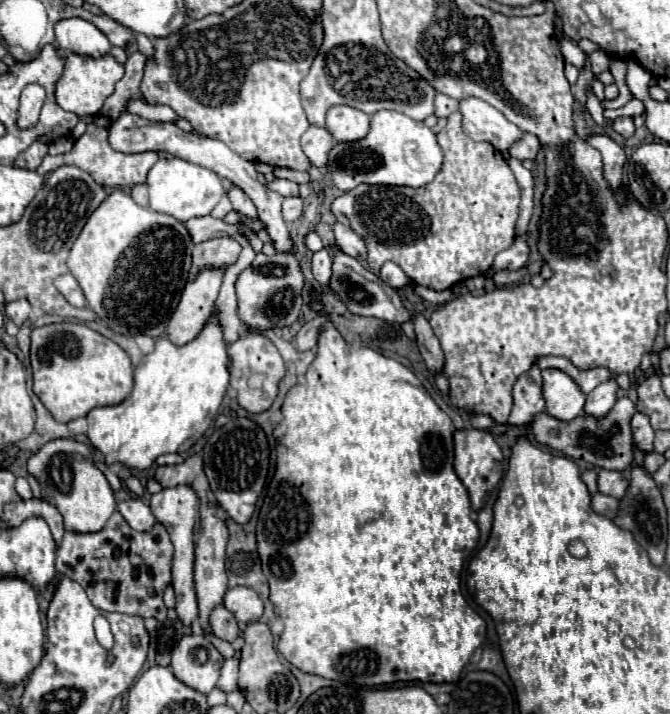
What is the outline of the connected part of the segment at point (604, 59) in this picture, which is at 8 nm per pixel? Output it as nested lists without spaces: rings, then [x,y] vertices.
[[[591,53],[589,55],[589,61],[591,61],[591,67],[595,71],[607,71],[609,69],[609,55],[607,53]]]

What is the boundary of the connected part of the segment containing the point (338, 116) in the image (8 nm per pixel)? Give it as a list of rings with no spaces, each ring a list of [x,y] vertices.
[[[335,105],[327,111],[327,131],[335,141],[359,141],[369,131],[371,117],[349,105]]]

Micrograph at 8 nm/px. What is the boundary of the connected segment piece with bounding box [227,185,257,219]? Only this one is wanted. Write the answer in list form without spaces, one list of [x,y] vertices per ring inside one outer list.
[[[233,185],[227,195],[229,195],[229,199],[231,199],[235,211],[239,211],[241,215],[245,215],[245,217],[249,217],[249,219],[255,219],[255,217],[257,217],[257,209],[255,209],[253,201],[251,201],[239,187]]]

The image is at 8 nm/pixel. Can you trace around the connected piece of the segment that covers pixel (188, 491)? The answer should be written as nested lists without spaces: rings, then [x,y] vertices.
[[[179,485],[171,489],[161,489],[151,497],[151,511],[159,523],[163,523],[171,535],[175,545],[175,559],[173,559],[173,589],[177,595],[177,615],[183,625],[191,625],[197,619],[197,597],[195,597],[195,583],[193,583],[193,529],[199,515],[199,499],[191,485]]]

